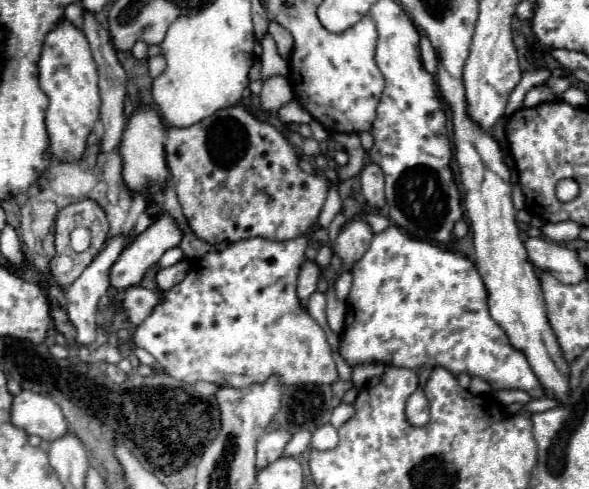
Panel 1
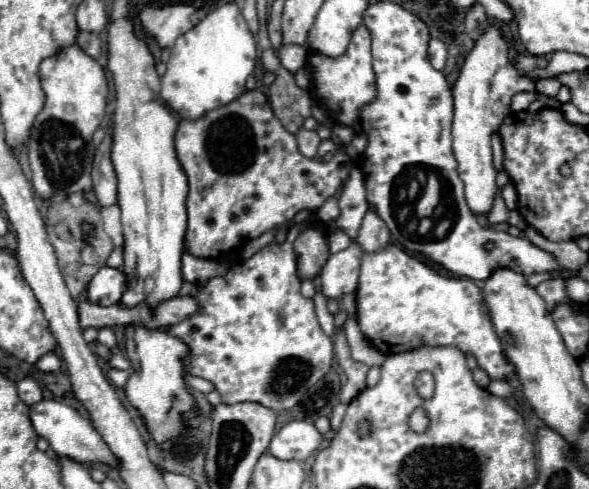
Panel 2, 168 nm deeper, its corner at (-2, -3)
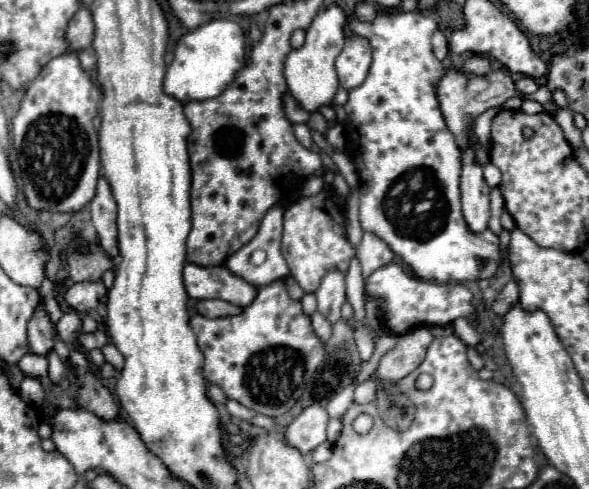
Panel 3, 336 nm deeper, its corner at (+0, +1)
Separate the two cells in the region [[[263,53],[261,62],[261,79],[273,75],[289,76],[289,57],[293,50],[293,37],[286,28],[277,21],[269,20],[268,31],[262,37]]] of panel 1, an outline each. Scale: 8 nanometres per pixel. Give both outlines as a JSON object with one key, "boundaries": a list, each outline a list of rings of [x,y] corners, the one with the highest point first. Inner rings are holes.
{"boundaries":[[[[269,20],[267,32],[270,33],[274,39],[278,54],[282,56],[283,59],[289,60],[293,50],[293,37],[291,33],[274,20]]],[[[270,33],[264,34],[262,37],[262,49],[263,53],[259,61],[261,62],[262,72],[261,79],[265,80],[273,75],[281,75],[283,77],[289,76],[289,60],[283,59],[278,54],[277,46]]]]}

